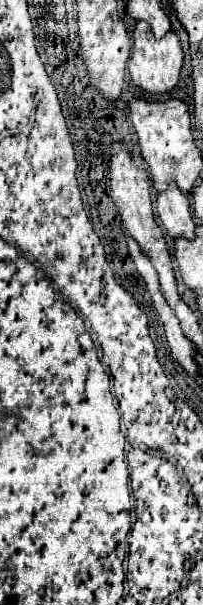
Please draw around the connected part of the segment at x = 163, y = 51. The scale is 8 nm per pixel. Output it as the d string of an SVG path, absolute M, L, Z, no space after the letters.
M139 21L133 31L133 47L131 47L131 59L129 59L131 81L149 93L165 93L177 85L181 65L183 65L183 49L181 49L179 37L173 31L169 31L163 39L155 39L149 23Z

